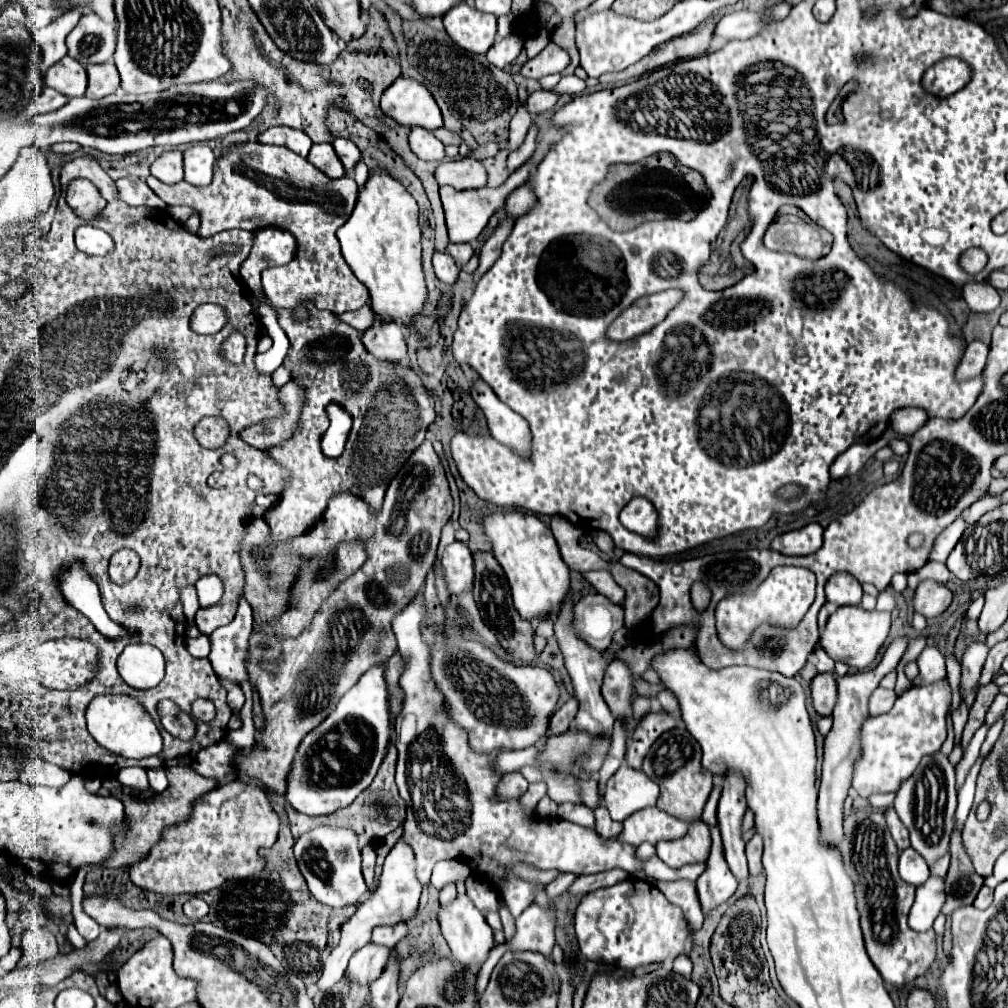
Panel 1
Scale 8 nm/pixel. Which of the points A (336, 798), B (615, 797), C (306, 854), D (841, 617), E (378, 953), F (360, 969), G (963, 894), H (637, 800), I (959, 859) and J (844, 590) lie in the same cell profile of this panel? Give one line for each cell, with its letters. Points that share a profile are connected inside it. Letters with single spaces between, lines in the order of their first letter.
A
B H
C
D
E F
G I
J

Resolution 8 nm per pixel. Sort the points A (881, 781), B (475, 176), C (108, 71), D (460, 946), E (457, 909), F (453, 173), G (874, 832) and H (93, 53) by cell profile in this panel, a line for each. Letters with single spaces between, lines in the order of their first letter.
A
B F
C
D E
G
H

